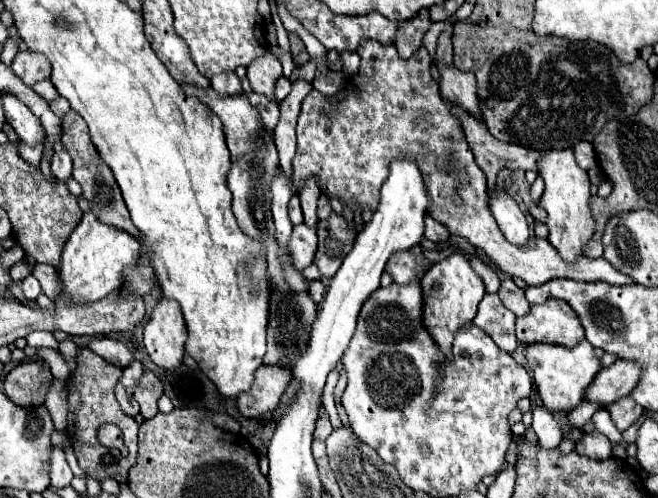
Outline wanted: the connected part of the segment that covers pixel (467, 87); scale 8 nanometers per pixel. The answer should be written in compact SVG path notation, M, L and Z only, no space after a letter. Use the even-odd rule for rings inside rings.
M441 66L439 72L441 72L441 96L481 120L481 108L479 108L479 98L477 98L477 88L475 88L475 74L461 72L455 66L451 68Z

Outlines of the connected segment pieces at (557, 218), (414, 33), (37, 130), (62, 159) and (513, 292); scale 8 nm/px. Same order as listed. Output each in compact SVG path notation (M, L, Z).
M551 150L539 160L539 176L545 180L545 192L539 200L539 206L547 212L545 224L549 228L547 240L561 254L561 258L573 264L581 254L585 244L595 232L595 220L589 210L589 176L583 168L577 166L573 150Z
M421 10L415 18L399 22L393 44L395 44L401 58L409 58L411 54L417 52L417 48L421 46L421 40L425 36L425 32L429 30L429 26L431 26L429 10Z
M3 94L1 100L3 100L3 108L5 108L5 118L17 132L19 140L29 146L41 144L45 140L45 132L43 132L41 122L31 114L31 110L9 94Z
M59 150L53 154L51 158L51 172L59 182L67 182L71 178L71 170L73 170L73 162L69 158L69 154L65 150Z
M505 278L501 282L501 288L499 288L499 298L501 302L515 314L515 316L525 316L529 312L529 302L523 294L523 288L519 288L511 278Z

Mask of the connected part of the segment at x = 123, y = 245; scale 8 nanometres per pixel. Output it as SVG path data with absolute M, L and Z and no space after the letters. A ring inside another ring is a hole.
M87 212L83 214L81 224L75 228L61 254L61 268L57 270L61 296L69 296L71 302L79 304L101 300L123 284L123 268L137 264L137 258L139 242L131 234L125 234L113 226L105 226L97 222L91 212Z

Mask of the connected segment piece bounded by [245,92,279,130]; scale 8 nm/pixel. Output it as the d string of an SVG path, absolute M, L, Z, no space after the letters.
M247 92L245 98L249 100L251 106L257 106L257 112L261 116L261 124L265 126L265 130L273 130L279 122L279 104L271 102L265 96L255 94L255 92Z

